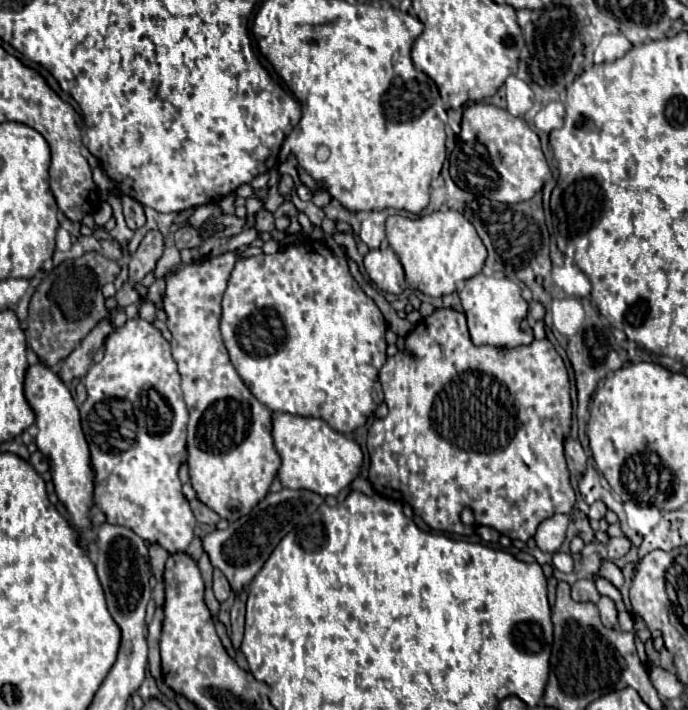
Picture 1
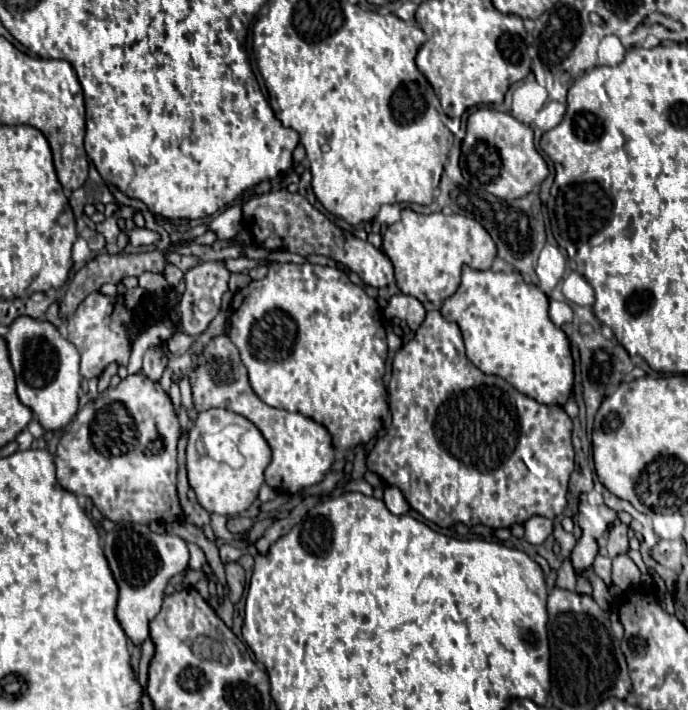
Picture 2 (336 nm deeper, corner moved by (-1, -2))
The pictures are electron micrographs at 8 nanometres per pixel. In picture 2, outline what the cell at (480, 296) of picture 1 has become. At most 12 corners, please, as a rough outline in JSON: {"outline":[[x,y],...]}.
{"outline":[[462,268],[442,316],[466,356],[542,404],[574,382],[548,298]]}

